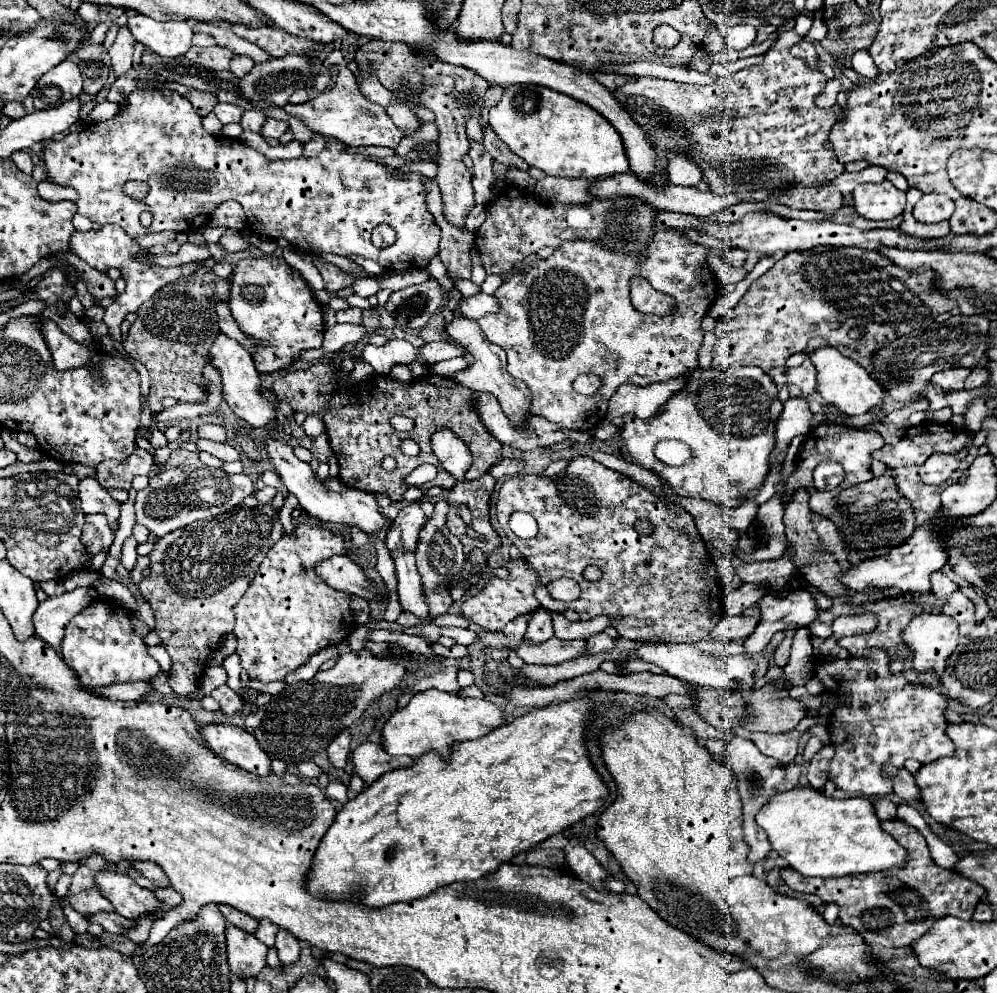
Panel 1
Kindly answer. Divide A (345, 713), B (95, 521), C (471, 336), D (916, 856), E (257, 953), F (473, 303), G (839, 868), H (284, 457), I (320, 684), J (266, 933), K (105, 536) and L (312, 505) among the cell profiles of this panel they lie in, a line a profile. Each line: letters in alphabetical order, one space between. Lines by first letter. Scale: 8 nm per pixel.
A I
B K
C
D
E
F
G
H L
J

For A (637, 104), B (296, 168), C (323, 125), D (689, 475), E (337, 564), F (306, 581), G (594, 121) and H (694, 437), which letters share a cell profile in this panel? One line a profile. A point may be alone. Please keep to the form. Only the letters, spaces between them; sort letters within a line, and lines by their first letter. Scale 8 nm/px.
A
B
C
D H
E
F
G

